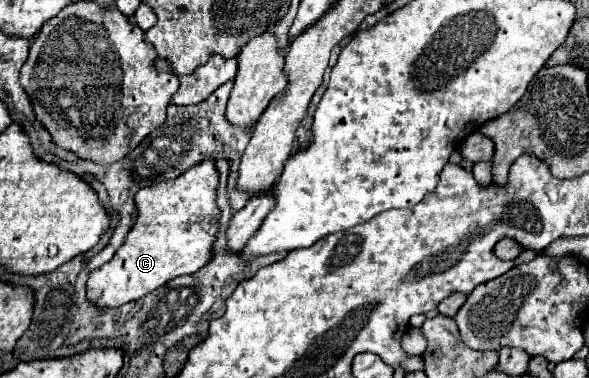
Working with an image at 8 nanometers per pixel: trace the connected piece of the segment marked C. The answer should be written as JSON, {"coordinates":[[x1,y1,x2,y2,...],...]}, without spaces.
{"coordinates":[[204,159,178,179,140,189,136,193,136,223,124,237,112,261,94,269,86,283,86,299,98,311,118,309,136,301,168,281,196,273,210,261,212,243,218,231,220,211,216,207,218,171,214,159]]}

